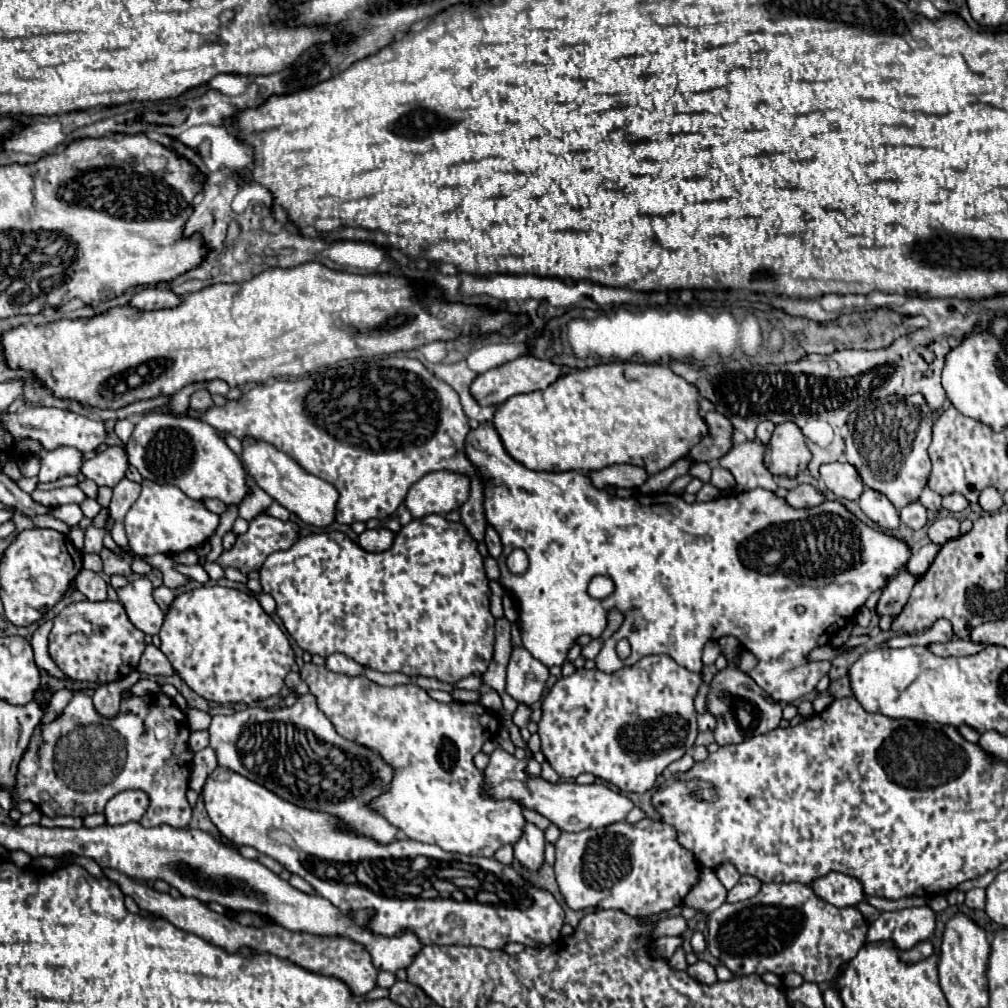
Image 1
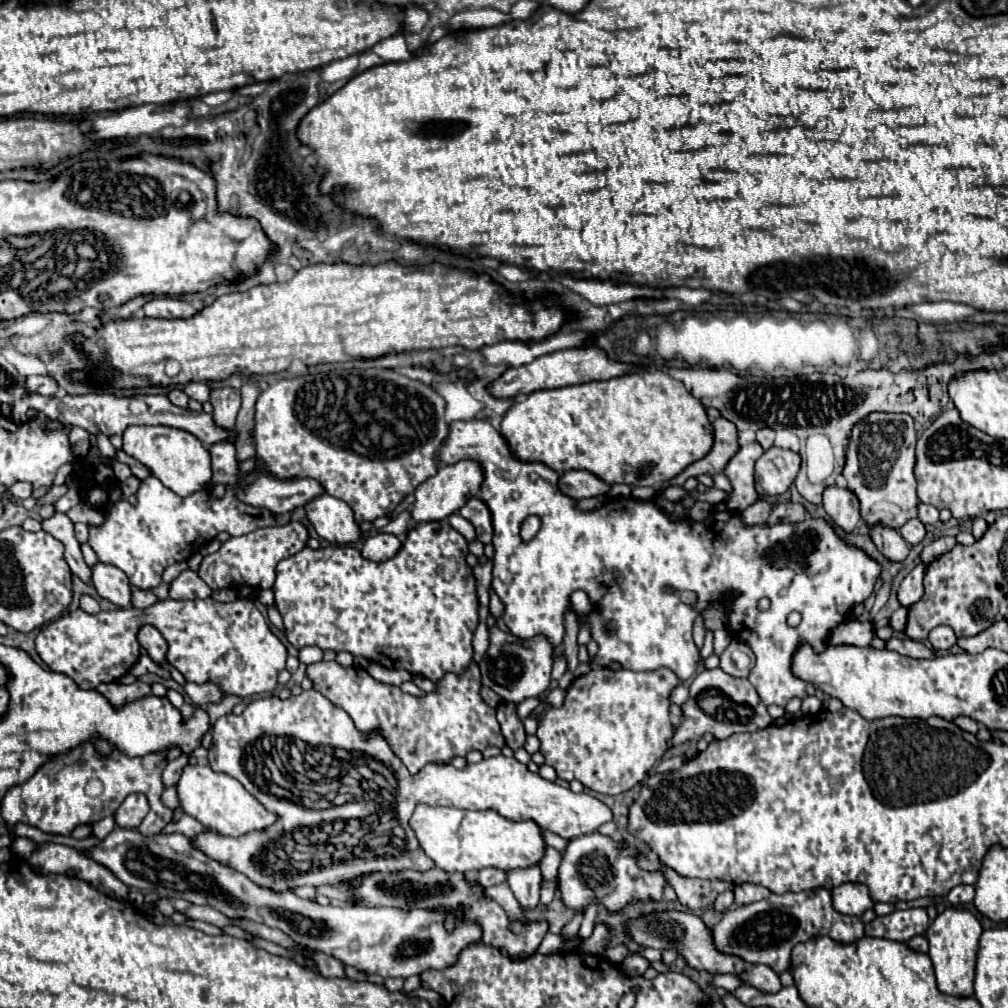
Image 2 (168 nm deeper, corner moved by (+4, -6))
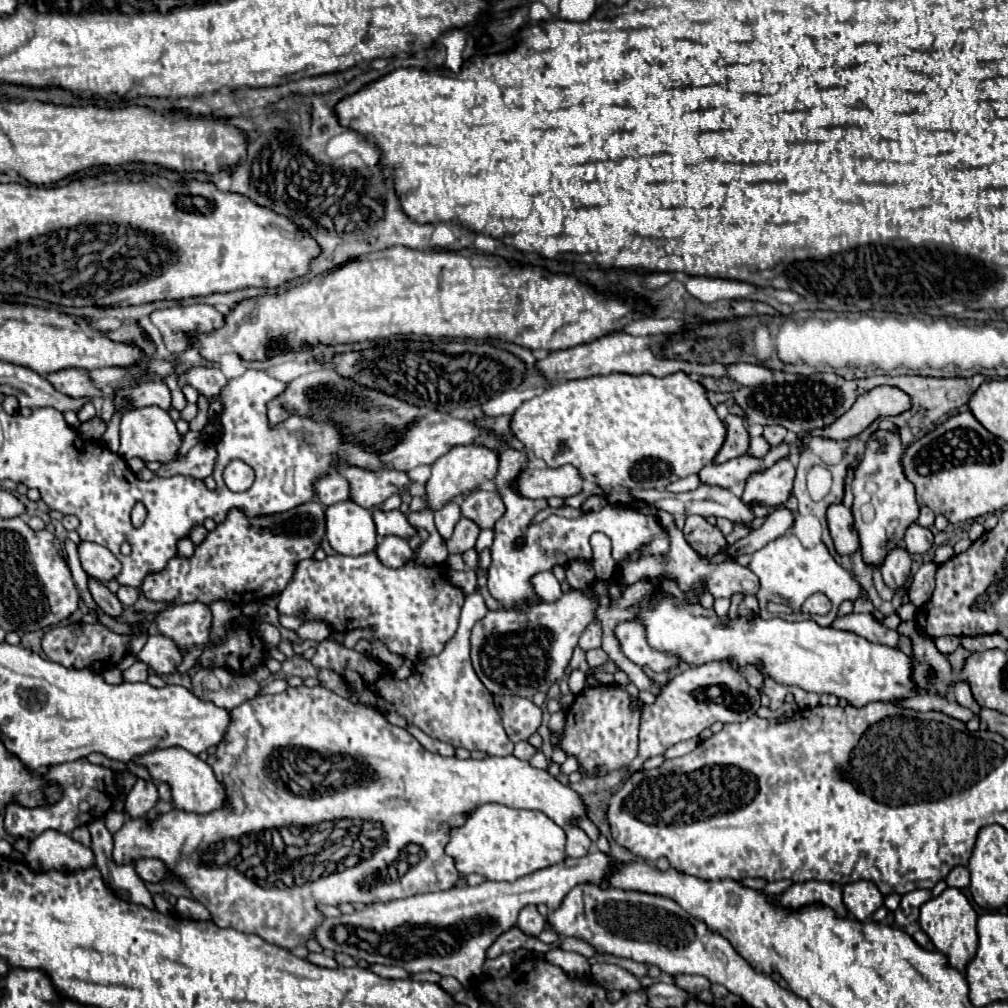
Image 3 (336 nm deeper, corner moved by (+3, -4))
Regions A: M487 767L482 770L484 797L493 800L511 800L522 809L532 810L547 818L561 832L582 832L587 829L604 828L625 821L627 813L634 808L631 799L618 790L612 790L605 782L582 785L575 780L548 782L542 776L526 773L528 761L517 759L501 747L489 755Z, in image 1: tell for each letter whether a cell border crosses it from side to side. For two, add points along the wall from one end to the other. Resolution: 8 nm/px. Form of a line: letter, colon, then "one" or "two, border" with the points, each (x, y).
A: one

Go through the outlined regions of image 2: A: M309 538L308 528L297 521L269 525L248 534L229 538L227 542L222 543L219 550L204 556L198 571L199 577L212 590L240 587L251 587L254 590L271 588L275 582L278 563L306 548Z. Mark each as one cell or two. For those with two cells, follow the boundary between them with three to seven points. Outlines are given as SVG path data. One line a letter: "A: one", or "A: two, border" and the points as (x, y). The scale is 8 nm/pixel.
A: one

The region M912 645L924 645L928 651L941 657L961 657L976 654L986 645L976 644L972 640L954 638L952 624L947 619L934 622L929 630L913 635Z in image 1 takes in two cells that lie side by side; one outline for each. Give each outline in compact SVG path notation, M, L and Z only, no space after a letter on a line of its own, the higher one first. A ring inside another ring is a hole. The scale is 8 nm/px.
M940 619L935 621L929 630L913 635L911 644L930 646L931 644L949 642L951 639L954 639L951 622L947 619Z
M954 638L949 640L949 642L931 644L930 646L926 646L926 648L935 654L935 656L961 657L976 654L982 648L986 648L986 645L976 644L970 639L962 640L962 638Z

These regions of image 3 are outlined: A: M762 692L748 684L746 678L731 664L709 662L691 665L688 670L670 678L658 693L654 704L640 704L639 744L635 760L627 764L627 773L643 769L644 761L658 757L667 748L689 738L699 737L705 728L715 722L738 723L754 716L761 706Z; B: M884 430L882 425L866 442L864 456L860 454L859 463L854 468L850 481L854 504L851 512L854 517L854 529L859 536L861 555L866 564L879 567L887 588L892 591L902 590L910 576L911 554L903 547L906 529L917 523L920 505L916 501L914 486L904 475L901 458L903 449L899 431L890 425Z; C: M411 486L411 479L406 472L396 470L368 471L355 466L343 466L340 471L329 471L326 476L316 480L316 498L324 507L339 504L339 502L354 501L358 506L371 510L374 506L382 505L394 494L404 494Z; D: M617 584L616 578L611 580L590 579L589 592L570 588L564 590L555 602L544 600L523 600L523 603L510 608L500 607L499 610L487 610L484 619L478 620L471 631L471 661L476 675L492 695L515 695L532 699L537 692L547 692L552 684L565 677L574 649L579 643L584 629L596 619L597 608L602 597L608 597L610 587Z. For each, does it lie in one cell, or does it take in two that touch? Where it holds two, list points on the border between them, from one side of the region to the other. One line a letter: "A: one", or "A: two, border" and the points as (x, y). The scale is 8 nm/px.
A: one
B: two, border (901, 546), (894, 547), (884, 557), (880, 567)
C: two, border (340, 471), (341, 475), (349, 483), (352, 500)
D: one

